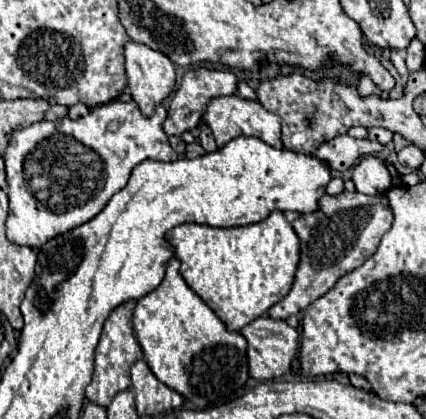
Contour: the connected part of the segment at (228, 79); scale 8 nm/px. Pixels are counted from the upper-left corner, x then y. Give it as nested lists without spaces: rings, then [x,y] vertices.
[[[199,67],[197,71],[187,71],[179,83],[179,89],[175,91],[171,105],[167,110],[167,119],[165,119],[165,133],[167,136],[181,136],[185,131],[197,127],[201,121],[201,115],[209,103],[211,97],[219,95],[233,95],[237,91],[237,77],[229,69],[207,69]]]

